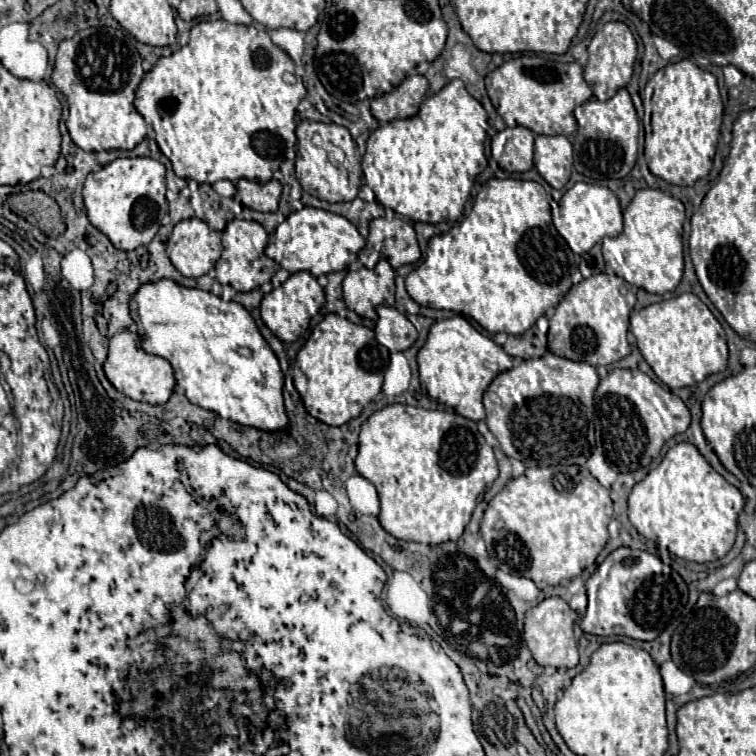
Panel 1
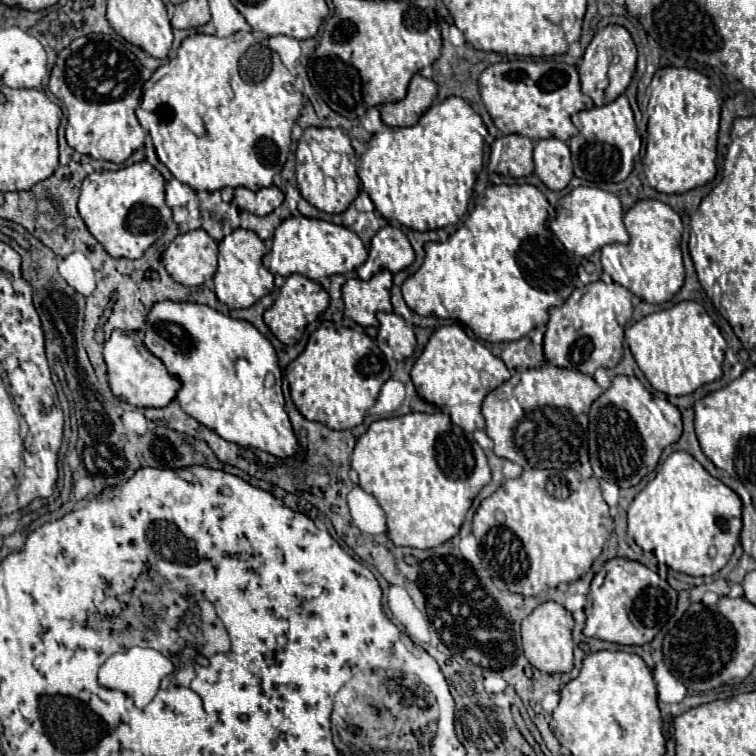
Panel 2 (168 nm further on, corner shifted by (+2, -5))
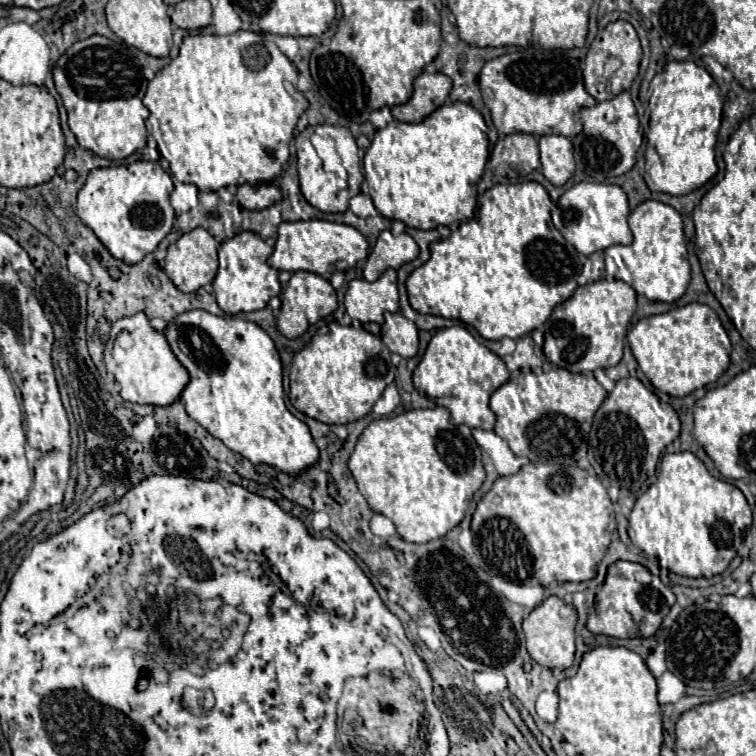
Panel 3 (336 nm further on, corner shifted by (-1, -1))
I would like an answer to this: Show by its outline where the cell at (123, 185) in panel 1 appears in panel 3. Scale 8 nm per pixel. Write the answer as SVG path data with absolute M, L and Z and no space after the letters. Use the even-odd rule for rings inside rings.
M154 161L94 169L88 173L88 179L78 193L76 215L116 259L134 265L152 253L172 231L176 219L168 199L172 189L172 177Z

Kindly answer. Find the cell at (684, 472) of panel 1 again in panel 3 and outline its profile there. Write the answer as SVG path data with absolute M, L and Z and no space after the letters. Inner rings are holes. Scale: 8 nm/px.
M682 451L672 455L666 453L662 457L662 467L656 483L650 485L648 491L638 497L630 513L628 535L638 549L658 557L664 573L668 569L684 577L714 577L730 565L750 525L752 525L752 509L742 491L726 481L712 477L704 467L704 463L694 453Z

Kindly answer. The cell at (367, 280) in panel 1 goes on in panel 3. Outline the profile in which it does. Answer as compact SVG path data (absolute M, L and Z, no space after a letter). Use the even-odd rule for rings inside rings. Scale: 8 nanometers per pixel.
M388 269L384 275L370 283L366 279L354 279L346 291L346 313L360 323L384 323L384 311L399 311L399 294L396 287L396 271Z

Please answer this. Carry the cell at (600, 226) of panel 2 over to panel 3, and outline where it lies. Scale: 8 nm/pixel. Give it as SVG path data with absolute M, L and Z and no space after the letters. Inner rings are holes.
M582 181L570 187L560 199L560 217L554 219L554 227L585 256L608 249L610 245L630 245L632 231L628 227L628 199L618 185Z

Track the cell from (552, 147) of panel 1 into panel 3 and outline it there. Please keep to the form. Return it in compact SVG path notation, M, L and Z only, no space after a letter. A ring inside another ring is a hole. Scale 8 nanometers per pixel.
M544 135L538 140L541 171L544 177L560 187L574 175L574 153L568 137Z

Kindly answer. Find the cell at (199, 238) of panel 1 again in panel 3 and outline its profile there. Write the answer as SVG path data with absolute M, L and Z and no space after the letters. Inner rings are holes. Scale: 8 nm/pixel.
M198 227L184 233L174 245L168 247L166 275L184 293L194 293L214 281L218 271L218 255L214 237Z

